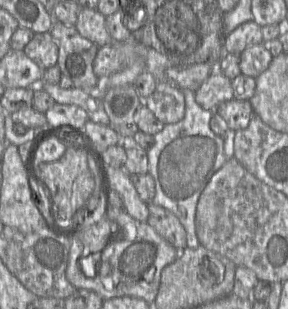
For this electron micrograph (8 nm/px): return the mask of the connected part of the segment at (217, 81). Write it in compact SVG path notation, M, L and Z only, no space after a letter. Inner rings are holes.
M216 69L195 91L196 102L206 110L215 111L218 105L233 98L232 80Z

